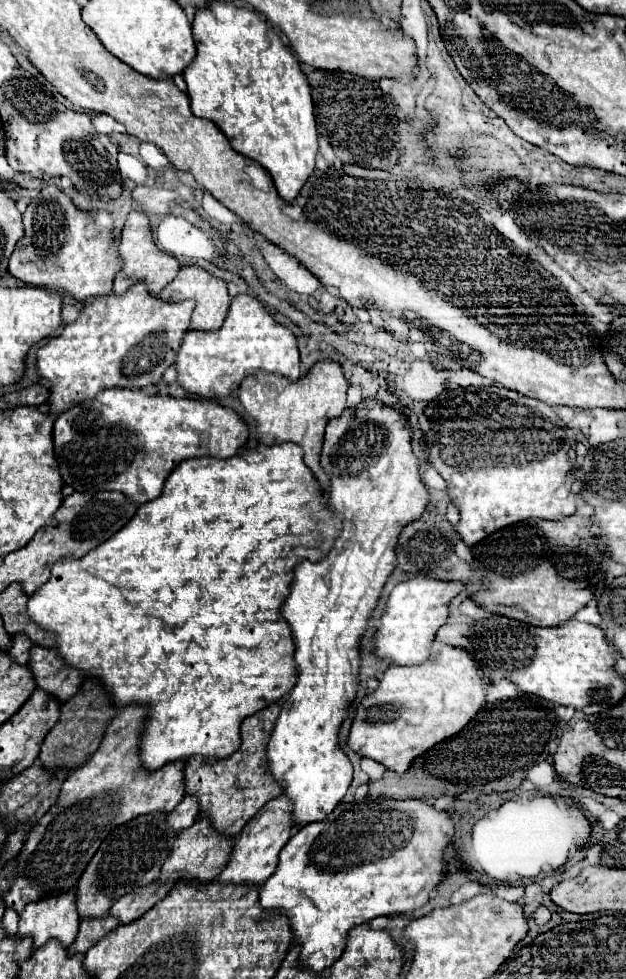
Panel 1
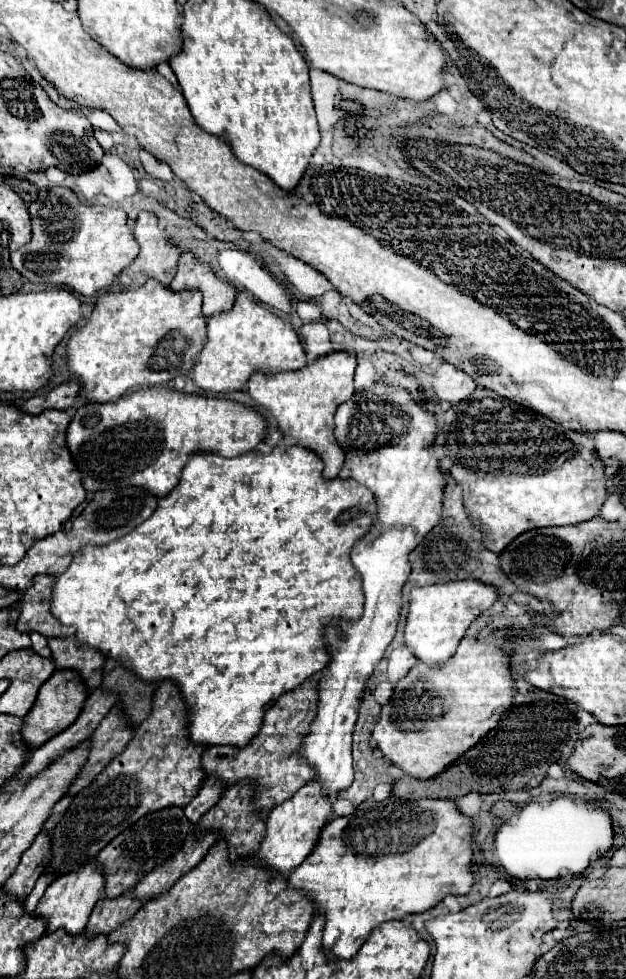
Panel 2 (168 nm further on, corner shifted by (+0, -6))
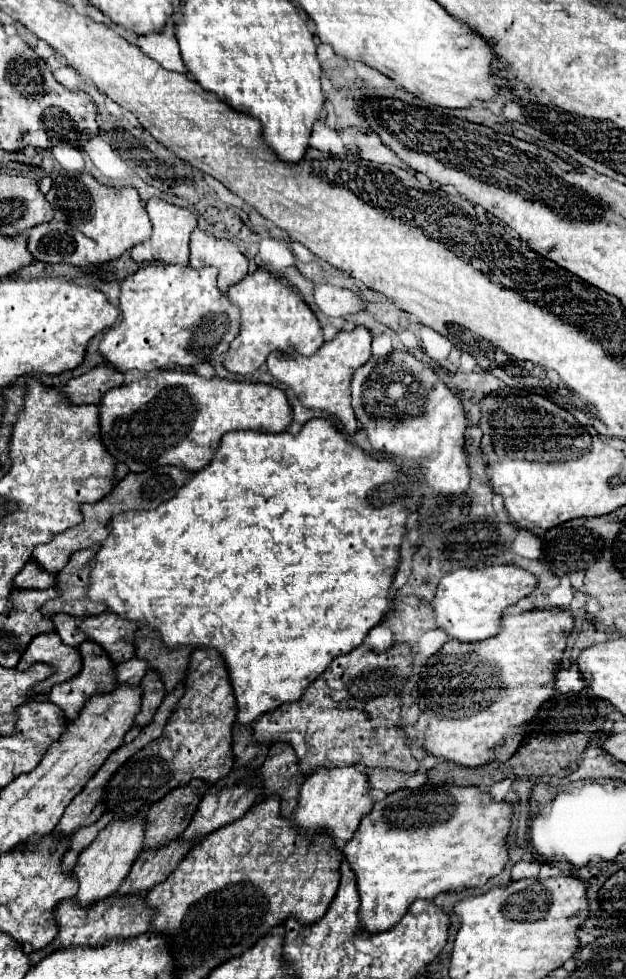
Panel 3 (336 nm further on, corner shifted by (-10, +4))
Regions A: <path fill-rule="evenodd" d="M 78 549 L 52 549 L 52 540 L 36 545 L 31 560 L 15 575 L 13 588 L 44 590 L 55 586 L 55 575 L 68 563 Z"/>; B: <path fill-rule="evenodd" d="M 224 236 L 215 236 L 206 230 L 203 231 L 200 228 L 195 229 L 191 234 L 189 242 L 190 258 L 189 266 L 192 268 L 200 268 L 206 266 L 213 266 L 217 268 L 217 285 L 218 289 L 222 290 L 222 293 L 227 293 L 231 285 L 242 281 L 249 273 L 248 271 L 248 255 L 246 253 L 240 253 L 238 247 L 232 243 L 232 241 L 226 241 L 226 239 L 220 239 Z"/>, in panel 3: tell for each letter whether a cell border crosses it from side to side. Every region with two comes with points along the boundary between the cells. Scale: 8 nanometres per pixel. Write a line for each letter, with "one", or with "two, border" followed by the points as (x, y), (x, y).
A: two, border (30, 560), (35, 561), (54, 576)
B: one

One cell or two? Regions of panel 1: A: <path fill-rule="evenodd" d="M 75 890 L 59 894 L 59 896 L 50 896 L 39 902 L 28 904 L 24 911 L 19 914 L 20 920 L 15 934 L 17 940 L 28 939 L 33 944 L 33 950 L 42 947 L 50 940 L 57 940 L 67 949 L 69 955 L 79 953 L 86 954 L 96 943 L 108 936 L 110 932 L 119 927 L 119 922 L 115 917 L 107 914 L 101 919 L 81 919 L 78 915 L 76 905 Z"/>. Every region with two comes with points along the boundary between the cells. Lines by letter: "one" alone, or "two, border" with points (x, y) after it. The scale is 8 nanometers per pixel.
A: two, border (81, 920), (78, 924), (76, 936), (67, 950)

